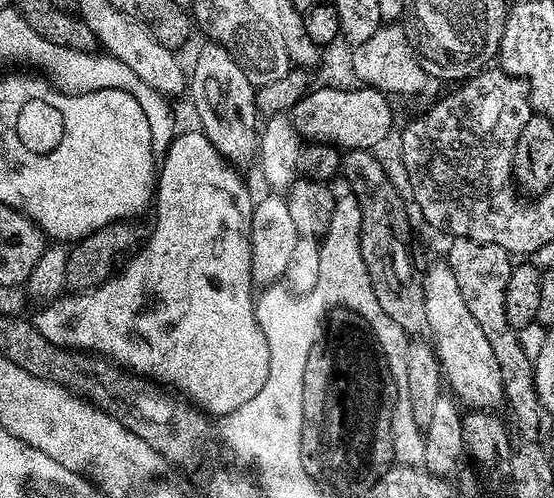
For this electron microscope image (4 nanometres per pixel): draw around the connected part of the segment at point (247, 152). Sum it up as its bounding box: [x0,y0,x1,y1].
[191,44,259,167]

